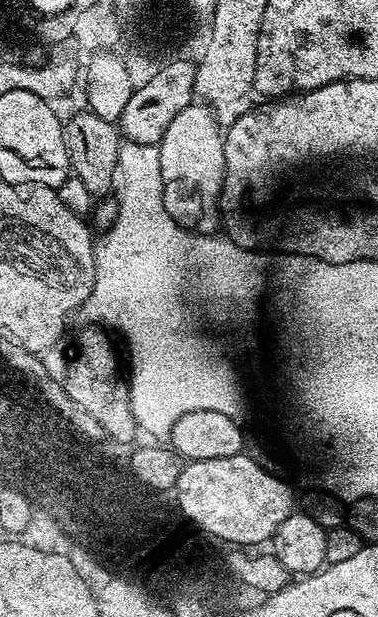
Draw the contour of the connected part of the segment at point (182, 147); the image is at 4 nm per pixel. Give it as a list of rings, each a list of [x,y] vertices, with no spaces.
[[[193,102],[178,113],[158,143],[162,205],[178,225],[190,231],[213,233],[220,224],[223,186],[223,133],[211,108]]]

